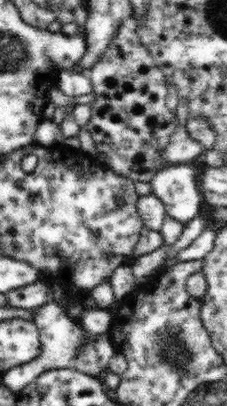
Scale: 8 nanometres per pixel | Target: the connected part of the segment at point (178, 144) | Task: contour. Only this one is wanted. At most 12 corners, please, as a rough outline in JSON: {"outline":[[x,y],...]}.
{"outline":[[179,99],[177,131],[163,153],[163,168],[191,162],[205,147],[187,132],[189,107]]}

